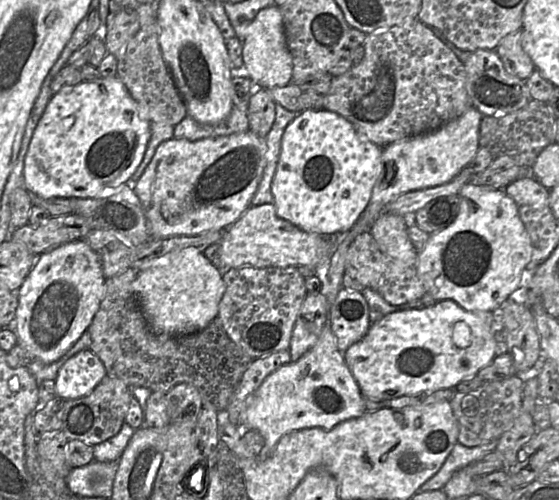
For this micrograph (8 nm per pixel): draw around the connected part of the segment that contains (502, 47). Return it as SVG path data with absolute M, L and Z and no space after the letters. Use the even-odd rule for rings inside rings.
M521 29L509 33L498 43L496 52L505 70L525 81L530 77L535 66L522 48L521 36Z

